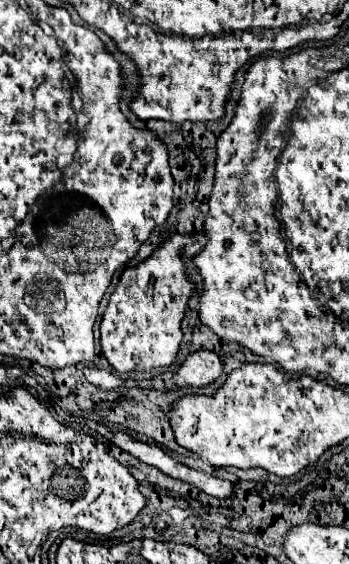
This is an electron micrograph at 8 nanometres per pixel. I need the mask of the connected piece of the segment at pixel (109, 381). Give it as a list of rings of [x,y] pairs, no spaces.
[[[85,368],[83,370],[85,378],[97,386],[97,388],[103,388],[103,390],[113,390],[117,386],[121,386],[121,378],[117,378],[117,374],[111,374],[109,370],[95,370],[95,368]]]

